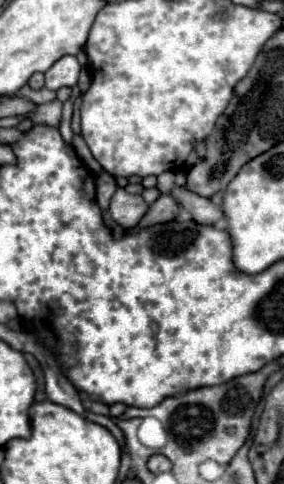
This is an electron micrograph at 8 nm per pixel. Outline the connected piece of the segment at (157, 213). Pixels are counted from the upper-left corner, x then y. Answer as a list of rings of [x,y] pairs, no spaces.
[[[160,195],[152,205],[150,205],[150,211],[140,219],[138,227],[136,229],[142,229],[142,227],[148,227],[148,225],[154,225],[154,223],[166,223],[166,221],[172,221],[176,219],[180,213],[180,205],[176,203],[176,199],[172,195]]]

